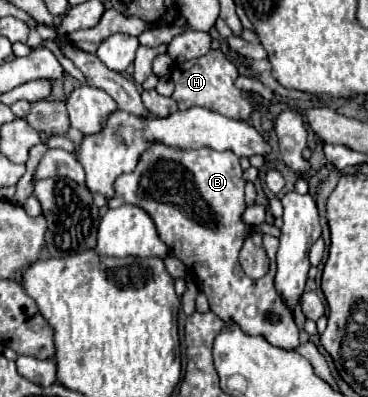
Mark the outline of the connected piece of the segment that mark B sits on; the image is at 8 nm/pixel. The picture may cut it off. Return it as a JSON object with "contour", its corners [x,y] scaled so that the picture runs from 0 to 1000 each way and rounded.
{"contour":[[[416,360],[416,370],[383,390],[367,431],[318,451],[313,496],[296,501],[291,516],[323,521],[356,511],[410,542],[459,637],[492,652],[514,678],[535,673],[519,693],[546,713],[546,733],[568,753],[584,793],[606,809],[644,814],[671,844],[709,844],[747,874],[796,879],[813,869],[813,829],[785,768],[742,718],[758,607],[747,597],[720,602],[736,652],[731,698],[688,708],[649,668],[649,632],[660,607],[682,592],[682,567],[660,557],[666,461],[649,395],[633,390],[633,380],[481,380],[476,370],[448,370],[448,360]]]}

